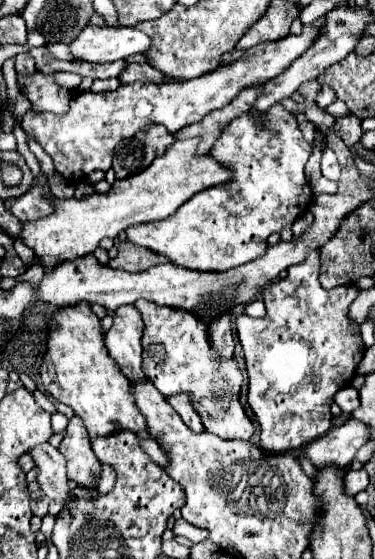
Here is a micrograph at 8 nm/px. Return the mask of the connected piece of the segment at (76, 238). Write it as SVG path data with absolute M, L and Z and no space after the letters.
M199 138L177 140L163 156L157 156L149 168L125 180L115 180L111 190L105 194L95 192L83 200L53 198L57 212L35 220L33 224L21 224L19 236L35 250L35 254L41 258L41 264L45 266L45 272L49 272L53 264L85 256L93 252L103 238L115 238L129 226L171 216L193 194L233 180L233 170L229 170L229 166L217 162L211 154L197 156L197 146Z

